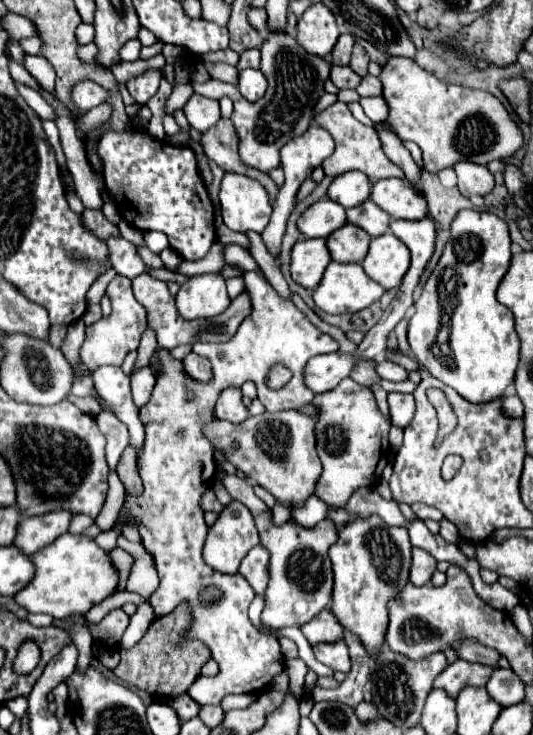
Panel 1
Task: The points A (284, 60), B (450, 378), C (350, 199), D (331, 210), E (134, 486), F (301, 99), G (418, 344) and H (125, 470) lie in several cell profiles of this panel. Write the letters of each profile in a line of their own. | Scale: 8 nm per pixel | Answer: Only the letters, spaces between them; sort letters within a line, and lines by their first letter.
A F
B G
C
D
E H

